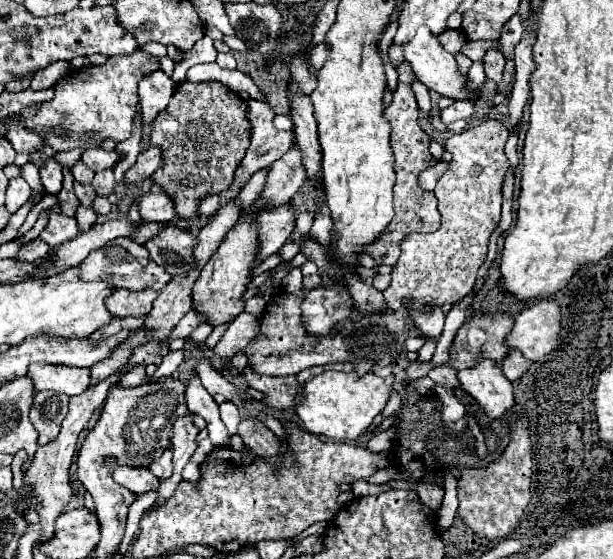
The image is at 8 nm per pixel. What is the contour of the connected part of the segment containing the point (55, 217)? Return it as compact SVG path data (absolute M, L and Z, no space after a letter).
M50 208L44 210L48 214L48 224L46 228L42 230L40 234L40 240L44 240L48 246L58 246L62 242L68 242L72 240L76 234L78 234L78 228L76 228L76 220L74 218L66 218L58 212L52 212Z

